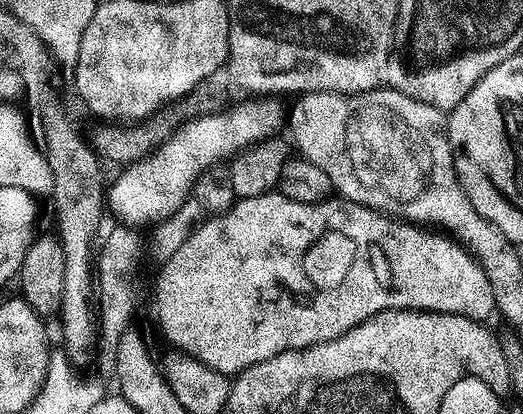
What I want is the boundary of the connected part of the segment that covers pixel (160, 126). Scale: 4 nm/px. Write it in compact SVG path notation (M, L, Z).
M214 74L199 81L190 92L161 107L148 121L137 121L132 125L105 125L109 127L95 128L93 139L91 138L93 150L106 164L128 165L139 162L152 151L157 150L166 139L171 138L173 132L183 124L193 122L200 115L215 115L218 111L226 110L227 104L230 102L229 87L231 88L231 83L228 78L225 78L226 80L219 78Z

